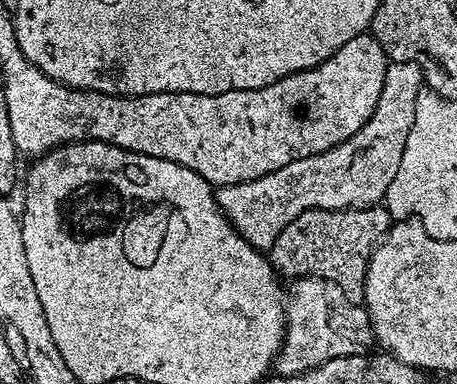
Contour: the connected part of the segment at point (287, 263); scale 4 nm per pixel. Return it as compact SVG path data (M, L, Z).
M383 204L368 209L307 209L274 239L270 250L272 267L284 279L321 277L332 281L347 301L363 305L368 260L393 221Z

